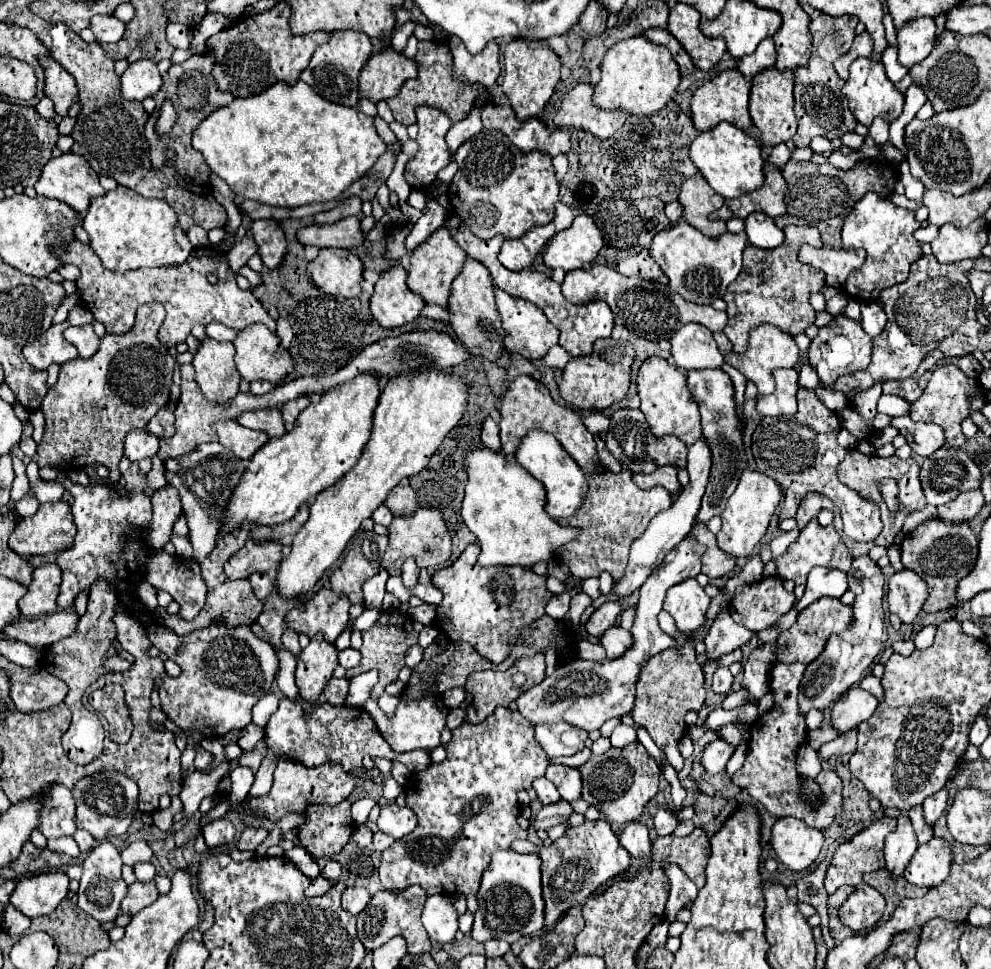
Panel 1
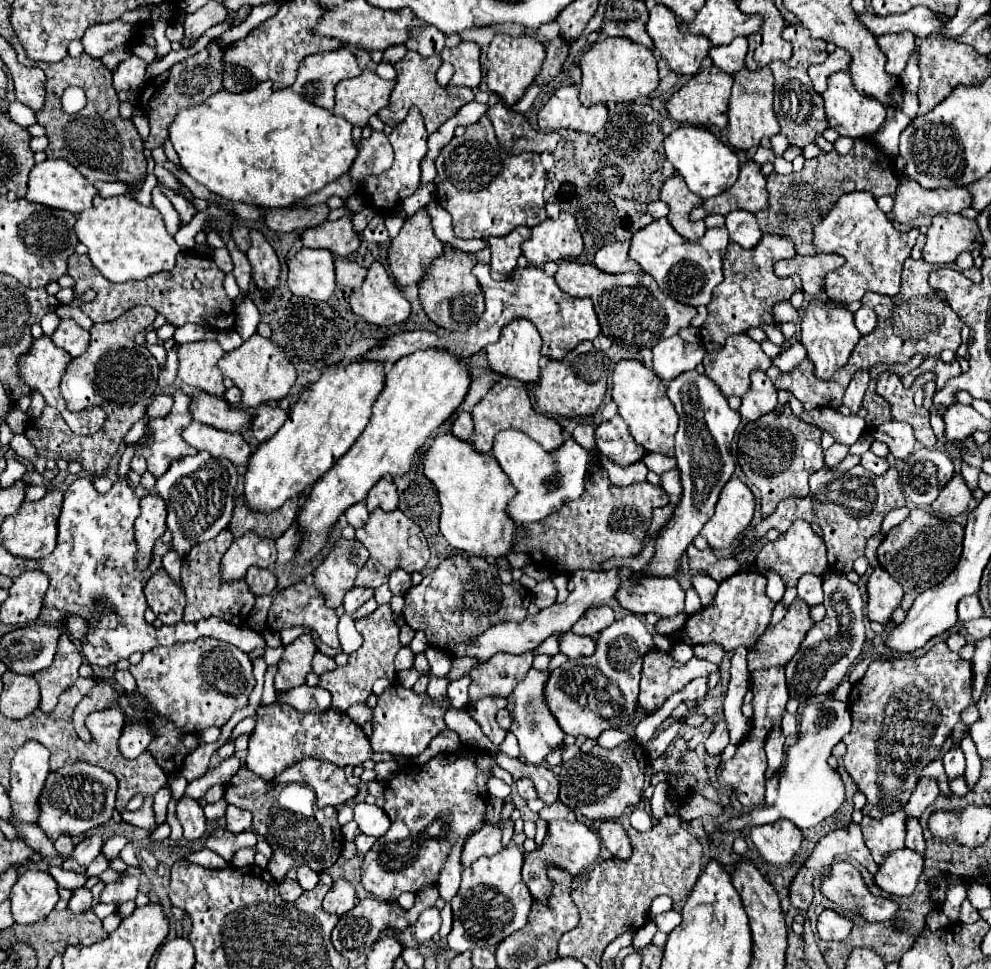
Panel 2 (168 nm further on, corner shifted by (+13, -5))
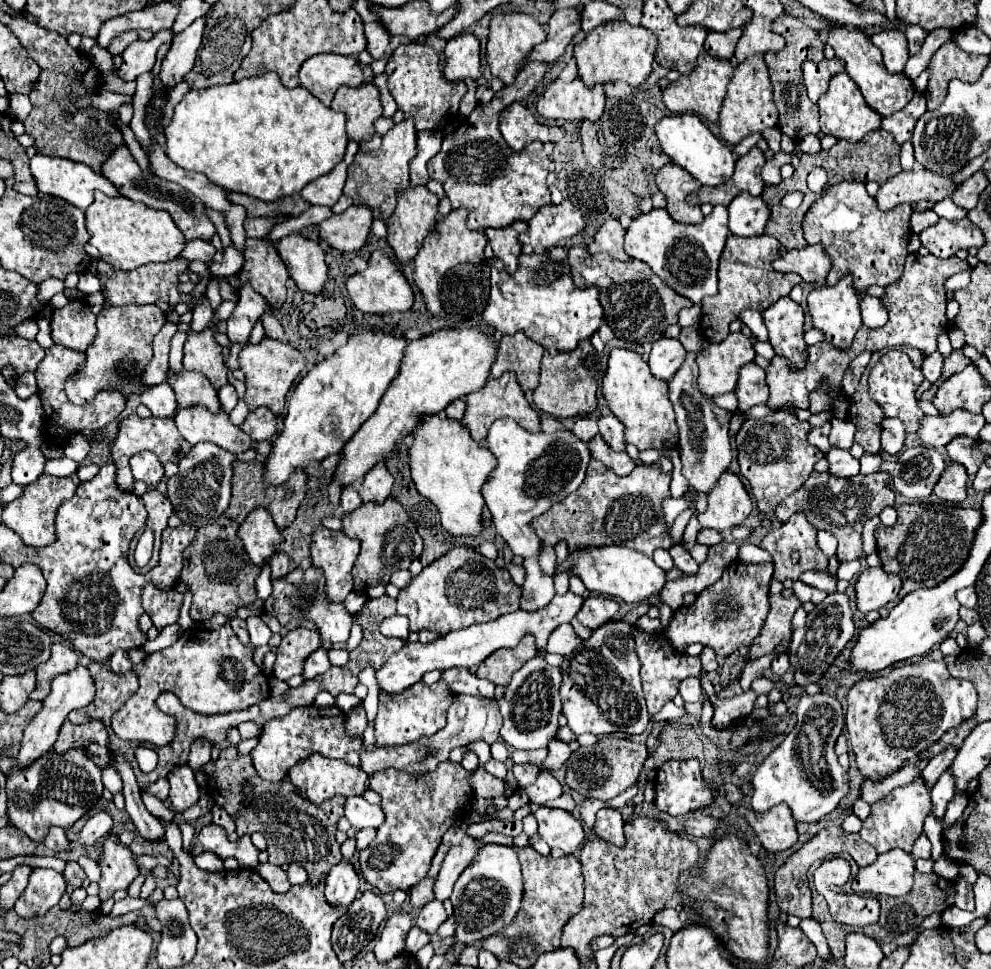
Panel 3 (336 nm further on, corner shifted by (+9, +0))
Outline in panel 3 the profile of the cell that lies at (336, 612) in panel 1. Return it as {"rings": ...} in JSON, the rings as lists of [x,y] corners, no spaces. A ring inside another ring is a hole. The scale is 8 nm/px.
{"rings":[[[311,566],[309,570],[295,568],[281,580],[273,580],[273,594],[265,600],[265,612],[275,616],[281,626],[287,622],[299,618],[299,620],[313,620],[321,632],[321,638],[335,644],[345,646],[349,640],[349,628],[351,628],[351,614],[345,610],[343,604],[329,602],[325,596],[325,576],[319,568]]]}

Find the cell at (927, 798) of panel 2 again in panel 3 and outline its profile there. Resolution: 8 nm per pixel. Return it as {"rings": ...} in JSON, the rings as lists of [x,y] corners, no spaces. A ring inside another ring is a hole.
{"rings":[[[947,748],[929,760],[929,764],[923,768],[923,782],[929,790],[935,786],[935,782],[943,774],[943,770],[947,770],[953,764],[955,756],[957,756],[957,748]]]}

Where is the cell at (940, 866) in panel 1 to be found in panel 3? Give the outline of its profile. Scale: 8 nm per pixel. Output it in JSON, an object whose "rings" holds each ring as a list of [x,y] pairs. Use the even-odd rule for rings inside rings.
{"rings":[[[893,848],[885,854],[879,854],[871,866],[859,870],[853,880],[853,890],[857,894],[887,894],[887,896],[905,896],[913,888],[915,876],[915,858],[901,848]]]}

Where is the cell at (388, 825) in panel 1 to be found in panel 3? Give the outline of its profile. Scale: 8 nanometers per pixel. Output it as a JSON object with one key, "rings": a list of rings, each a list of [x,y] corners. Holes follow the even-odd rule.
{"rings":[[[353,796],[347,798],[345,804],[345,818],[355,826],[357,830],[361,828],[379,828],[385,820],[383,810],[379,806],[369,804],[363,796]]]}

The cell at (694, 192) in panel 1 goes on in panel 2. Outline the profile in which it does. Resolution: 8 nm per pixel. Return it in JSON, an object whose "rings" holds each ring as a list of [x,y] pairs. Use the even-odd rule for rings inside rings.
{"rings":[[[673,175],[661,185],[659,197],[663,203],[669,205],[667,219],[679,235],[695,241],[705,233],[703,221],[691,221],[689,219],[691,209],[699,207],[703,203],[703,199],[689,191],[689,187],[685,185],[685,179],[681,175]]]}

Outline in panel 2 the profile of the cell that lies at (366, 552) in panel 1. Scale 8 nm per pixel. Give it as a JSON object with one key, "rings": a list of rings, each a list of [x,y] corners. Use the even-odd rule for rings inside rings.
{"rings":[[[337,539],[333,549],[313,571],[315,587],[325,597],[325,605],[337,609],[343,603],[345,593],[353,589],[355,575],[367,563],[367,557],[369,553],[359,541]]]}

